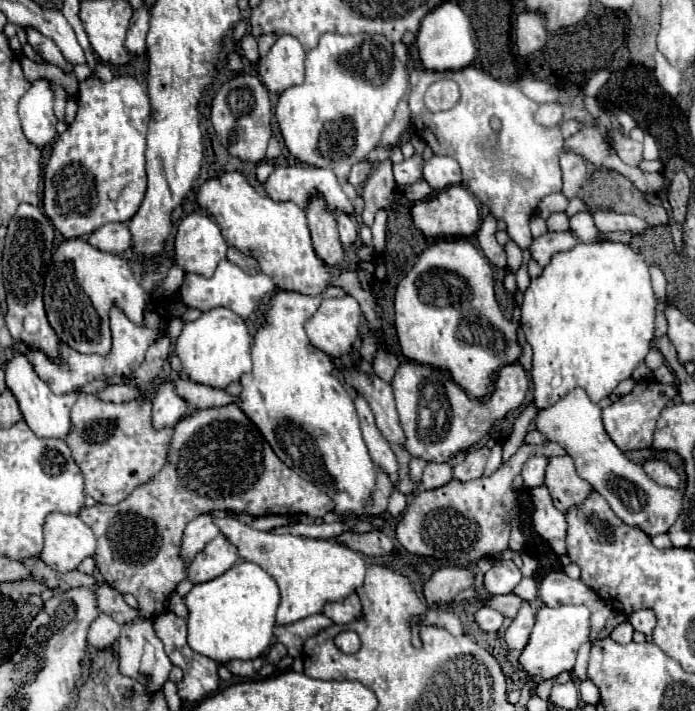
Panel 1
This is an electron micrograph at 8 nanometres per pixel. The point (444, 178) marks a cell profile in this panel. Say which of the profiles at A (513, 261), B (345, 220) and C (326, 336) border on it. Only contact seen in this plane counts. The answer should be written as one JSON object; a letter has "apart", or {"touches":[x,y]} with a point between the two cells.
{"A":"apart","B":"apart","C":"apart"}

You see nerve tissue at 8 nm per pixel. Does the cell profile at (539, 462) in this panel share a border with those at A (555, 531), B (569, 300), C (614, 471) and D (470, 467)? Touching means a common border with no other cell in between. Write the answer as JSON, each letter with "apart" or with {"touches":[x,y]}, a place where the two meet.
{"A":{"touches":[536,487]},"B":"apart","C":"apart","D":"apart"}

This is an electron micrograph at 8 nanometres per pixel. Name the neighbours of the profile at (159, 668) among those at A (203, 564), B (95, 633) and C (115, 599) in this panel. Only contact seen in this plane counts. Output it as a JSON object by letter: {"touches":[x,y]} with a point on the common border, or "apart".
{"A":"apart","B":{"touches":[119,634]},"C":{"touches":[131,621]}}

